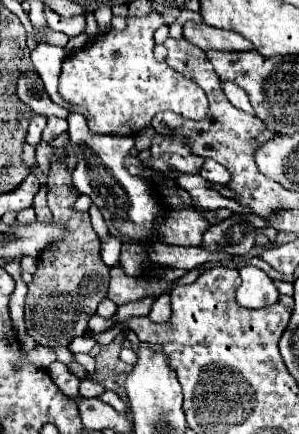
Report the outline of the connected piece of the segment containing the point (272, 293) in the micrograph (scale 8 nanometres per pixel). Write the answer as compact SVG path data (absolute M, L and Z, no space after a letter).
M245 266L239 270L241 274L241 286L237 288L237 304L243 308L265 308L277 302L279 292L273 286L271 278L255 268L255 266Z

